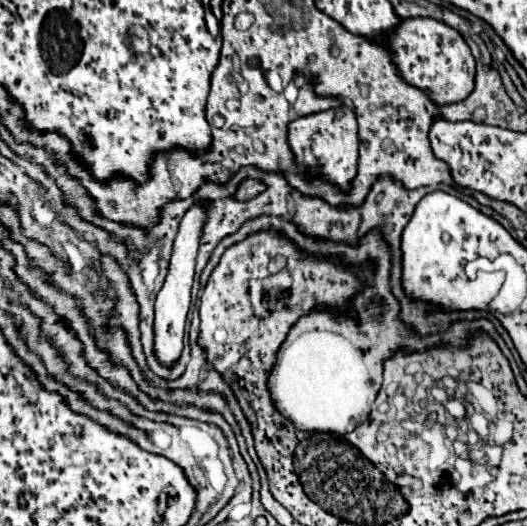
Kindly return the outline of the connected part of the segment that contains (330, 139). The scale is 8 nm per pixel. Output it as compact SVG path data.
M327 109L327 111L311 113L305 117L297 117L287 125L287 143L297 165L301 163L299 161L301 151L309 149L319 163L321 177L327 183L337 185L341 191L349 193L351 181L357 175L357 147L359 147L355 115L351 111L343 111L343 115L337 115L335 109Z

